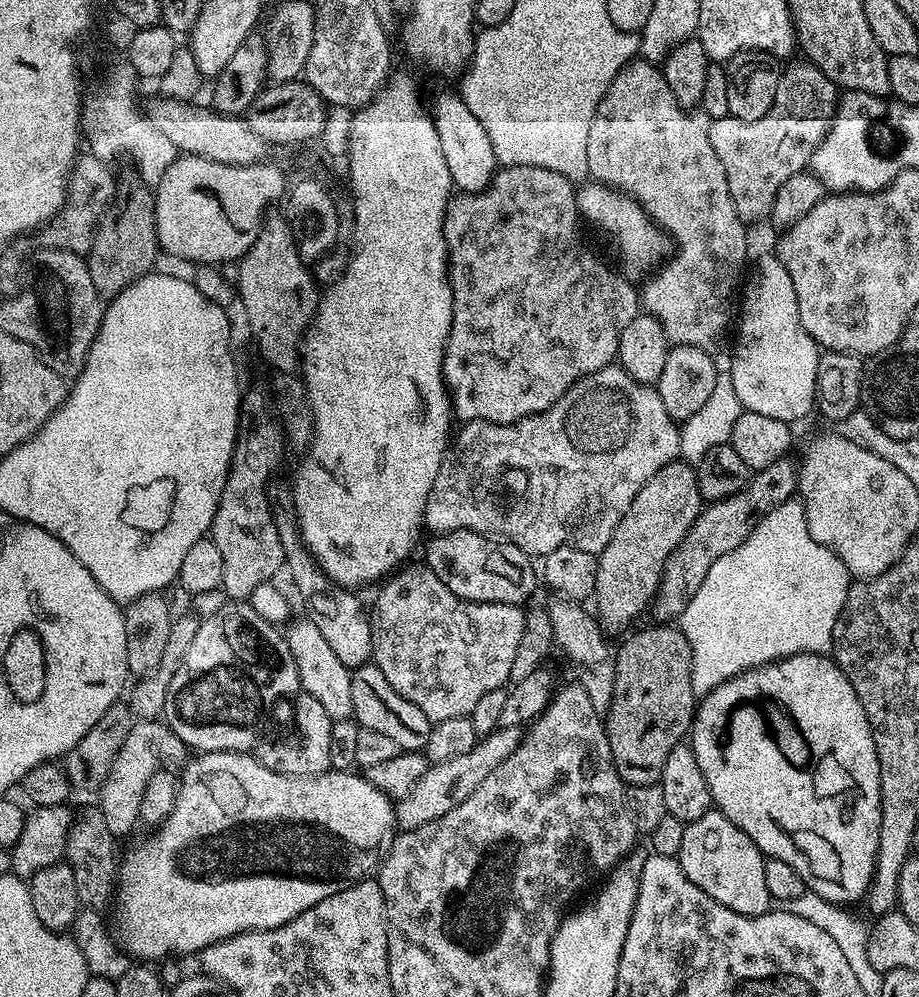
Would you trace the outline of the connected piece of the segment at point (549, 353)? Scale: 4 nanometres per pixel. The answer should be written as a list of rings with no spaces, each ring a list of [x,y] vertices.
[[[510,166],[501,167],[481,192],[460,192],[449,200],[444,215],[444,237],[448,247],[448,281],[452,284],[452,325],[444,347],[444,382],[448,386],[457,421],[485,420],[491,424],[513,424],[554,406],[554,402],[558,402],[558,398],[562,398],[562,394],[566,394],[566,390],[570,390],[580,377],[594,374],[617,359],[622,330],[634,322],[641,311],[642,300],[637,285],[635,288],[632,285],[635,283],[627,275],[619,271],[616,273],[588,249],[580,233],[582,217],[576,208],[576,193],[573,181],[554,170],[546,170],[542,166]]]

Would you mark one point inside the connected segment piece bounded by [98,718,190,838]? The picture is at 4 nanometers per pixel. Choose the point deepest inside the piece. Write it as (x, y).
(150, 746)

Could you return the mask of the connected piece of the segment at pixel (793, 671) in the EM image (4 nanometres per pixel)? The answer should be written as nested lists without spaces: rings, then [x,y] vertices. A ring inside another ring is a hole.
[[[803,652],[731,676],[729,680],[710,690],[697,703],[696,715],[692,717],[690,743],[694,750],[694,758],[698,758],[698,767],[702,769],[702,778],[706,778],[706,786],[710,786],[715,811],[721,812],[723,816],[730,818],[730,822],[734,822],[734,826],[742,829],[760,847],[765,857],[782,858],[782,862],[794,866],[794,870],[802,874],[807,891],[820,895],[822,899],[834,905],[852,906],[850,904],[856,904],[859,900],[861,903],[867,897],[878,854],[880,767],[866,710],[862,710],[862,702],[858,702],[858,694],[854,694],[854,686],[850,686],[850,678],[842,674],[839,664],[831,655]]]

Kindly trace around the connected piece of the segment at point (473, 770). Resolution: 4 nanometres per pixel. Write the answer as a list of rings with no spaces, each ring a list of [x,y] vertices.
[[[497,726],[488,736],[477,739],[474,750],[458,758],[450,758],[450,762],[429,766],[426,774],[418,778],[414,790],[410,790],[410,794],[406,794],[406,798],[395,805],[397,825],[404,830],[426,826],[426,822],[434,822],[434,818],[442,818],[442,814],[466,802],[466,798],[470,798],[470,794],[474,794],[474,790],[478,790],[478,786],[482,786],[482,782],[486,782],[486,778],[490,778],[490,774],[494,774],[494,770],[498,770],[498,766],[502,766],[510,754],[514,754],[514,750],[518,750],[524,733],[524,728]]]

